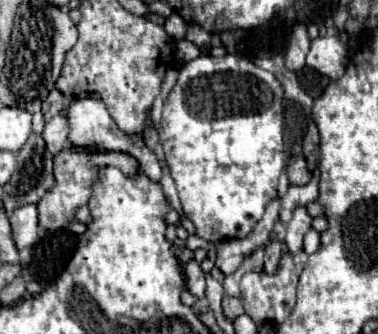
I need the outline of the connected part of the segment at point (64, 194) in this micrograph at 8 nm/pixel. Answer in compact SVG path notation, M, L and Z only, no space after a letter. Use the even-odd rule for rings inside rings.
M65 147L53 157L53 161L55 161L55 165L53 165L53 175L55 175L53 187L37 203L39 225L47 231L61 229L65 225L69 225L71 221L75 221L75 211L83 205L87 205L87 201L91 197L91 187L97 181L97 175L103 167L119 167L125 175L135 175L139 171L139 161L133 155L123 153L123 151L85 153L85 151L75 151L71 147Z

